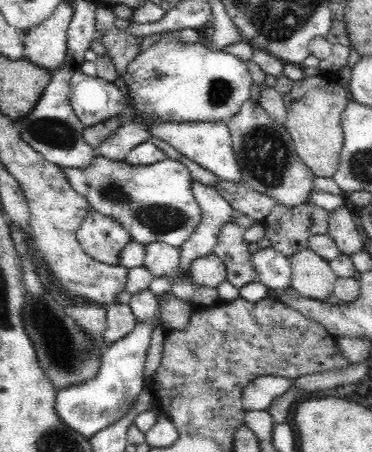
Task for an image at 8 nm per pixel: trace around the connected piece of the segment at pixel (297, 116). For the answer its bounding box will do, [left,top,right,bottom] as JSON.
[282,74,350,178]

